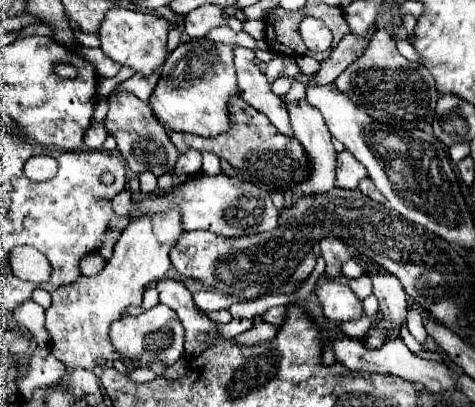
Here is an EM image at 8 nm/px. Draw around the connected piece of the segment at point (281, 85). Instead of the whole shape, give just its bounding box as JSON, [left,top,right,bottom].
[271,77,297,97]

